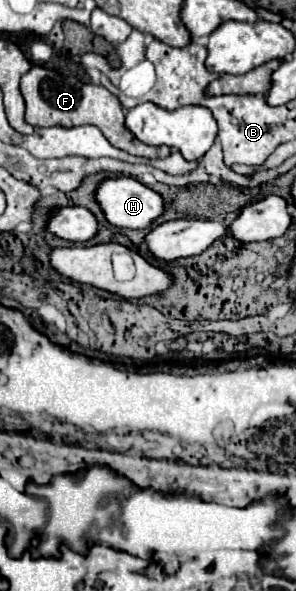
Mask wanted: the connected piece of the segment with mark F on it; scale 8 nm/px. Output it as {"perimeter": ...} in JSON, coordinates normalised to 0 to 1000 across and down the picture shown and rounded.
{"perimeter":[[[108,112],[68,139],[74,162],[88,169],[88,206],[142,217],[142,213],[270,213],[270,210],[318,210],[345,220],[365,240],[419,257],[486,267],[561,267],[574,261],[568,247],[500,247],[466,240],[419,210],[419,190],[405,169],[372,159],[345,142],[284,142],[250,129],[209,129],[189,118],[162,118],[149,112]]]}

